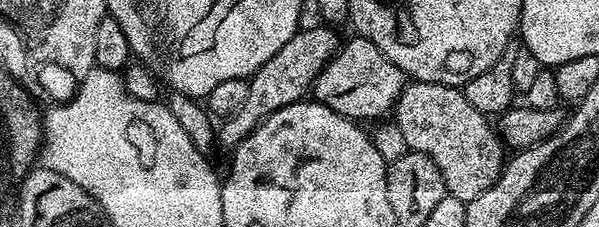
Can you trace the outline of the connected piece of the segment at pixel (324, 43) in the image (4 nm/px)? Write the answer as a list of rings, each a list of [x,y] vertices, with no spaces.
[[[318,24],[316,28],[300,28],[289,42],[267,59],[252,77],[249,77],[246,103],[232,117],[225,119],[217,129],[217,143],[231,150],[244,141],[258,124],[270,114],[295,104],[303,99],[312,87],[313,81],[324,69],[340,45],[340,37],[331,25]]]

